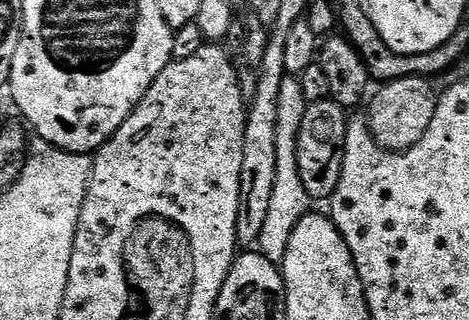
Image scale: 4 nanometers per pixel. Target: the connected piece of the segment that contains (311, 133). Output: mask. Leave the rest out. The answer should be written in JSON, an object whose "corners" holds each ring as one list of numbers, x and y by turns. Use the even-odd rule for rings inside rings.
{"corners":[[333,98,306,105,303,125,296,142,296,162,299,163,300,179,311,201,329,201,330,195,340,186,340,170,344,166,344,138,348,123,347,109]]}

